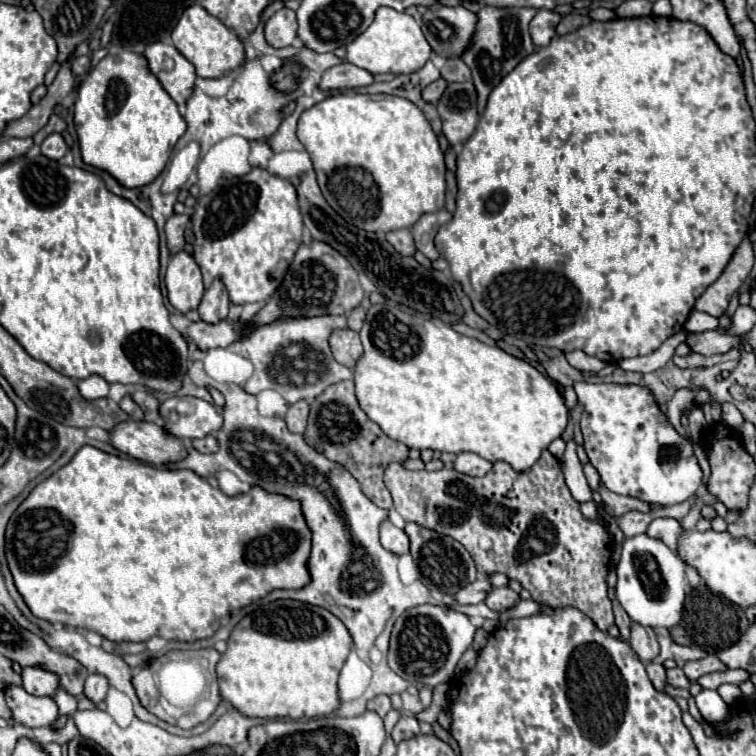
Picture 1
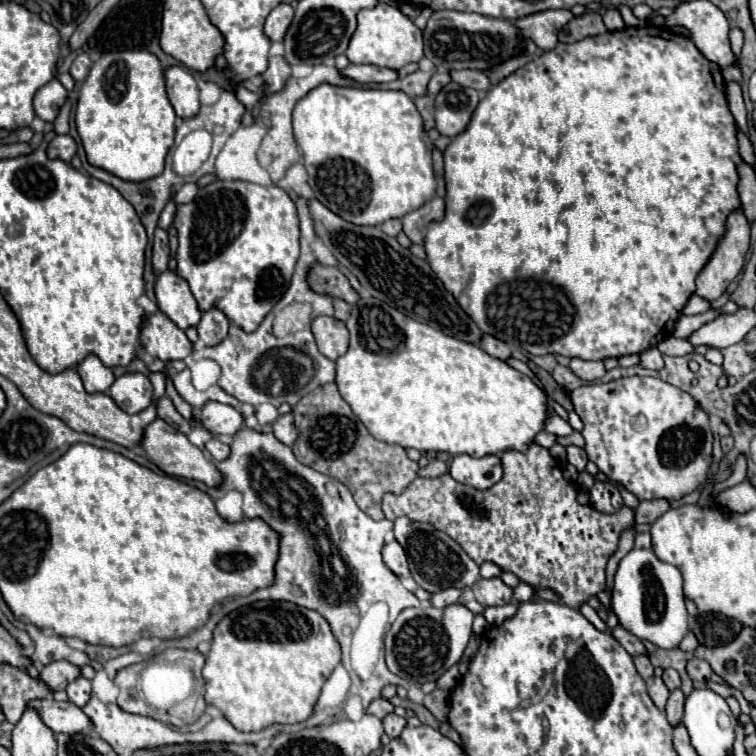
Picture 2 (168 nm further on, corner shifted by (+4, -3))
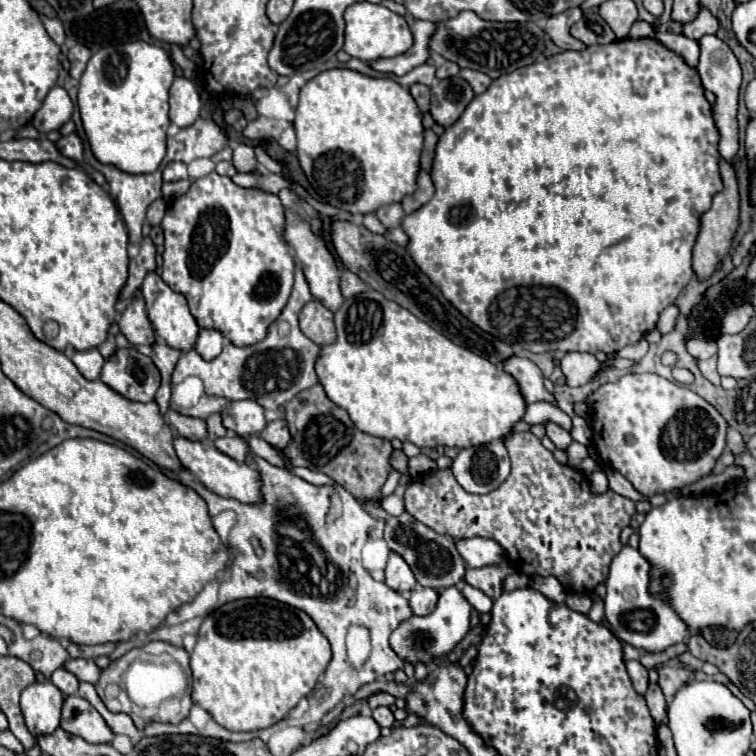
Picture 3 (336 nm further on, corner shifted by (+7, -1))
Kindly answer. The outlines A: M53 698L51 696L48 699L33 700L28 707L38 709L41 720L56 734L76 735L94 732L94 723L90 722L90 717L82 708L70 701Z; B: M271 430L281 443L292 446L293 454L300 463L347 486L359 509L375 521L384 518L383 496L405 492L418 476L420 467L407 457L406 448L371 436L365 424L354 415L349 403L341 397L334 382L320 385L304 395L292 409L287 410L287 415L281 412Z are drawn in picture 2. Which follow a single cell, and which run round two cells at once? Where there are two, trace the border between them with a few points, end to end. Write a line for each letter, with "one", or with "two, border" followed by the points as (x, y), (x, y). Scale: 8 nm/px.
A: one
B: two, border (290, 410), (297, 431), (297, 438), (292, 445)

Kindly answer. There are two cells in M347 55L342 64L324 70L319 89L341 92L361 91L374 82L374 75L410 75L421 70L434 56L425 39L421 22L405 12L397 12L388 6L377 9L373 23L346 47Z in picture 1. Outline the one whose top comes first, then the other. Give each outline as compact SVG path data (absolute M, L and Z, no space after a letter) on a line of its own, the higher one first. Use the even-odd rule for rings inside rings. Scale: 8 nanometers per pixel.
M388 6L377 9L373 23L346 47L344 61L354 64L371 74L410 75L421 70L434 56L425 39L421 22L405 12L397 12Z
M344 61L324 70L320 81L317 87L325 91L361 91L374 82L374 74Z

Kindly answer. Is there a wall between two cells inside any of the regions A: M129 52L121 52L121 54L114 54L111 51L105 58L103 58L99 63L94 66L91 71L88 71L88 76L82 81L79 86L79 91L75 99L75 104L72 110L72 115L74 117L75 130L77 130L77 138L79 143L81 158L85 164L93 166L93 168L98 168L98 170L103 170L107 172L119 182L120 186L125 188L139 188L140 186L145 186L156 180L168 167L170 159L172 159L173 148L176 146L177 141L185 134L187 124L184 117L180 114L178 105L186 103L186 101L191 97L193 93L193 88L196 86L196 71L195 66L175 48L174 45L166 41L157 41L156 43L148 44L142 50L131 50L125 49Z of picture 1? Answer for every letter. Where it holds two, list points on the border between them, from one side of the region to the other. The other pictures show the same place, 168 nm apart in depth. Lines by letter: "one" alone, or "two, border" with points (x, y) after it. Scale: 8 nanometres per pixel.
A: two, border (139, 51), (146, 62), (147, 69), (177, 105)

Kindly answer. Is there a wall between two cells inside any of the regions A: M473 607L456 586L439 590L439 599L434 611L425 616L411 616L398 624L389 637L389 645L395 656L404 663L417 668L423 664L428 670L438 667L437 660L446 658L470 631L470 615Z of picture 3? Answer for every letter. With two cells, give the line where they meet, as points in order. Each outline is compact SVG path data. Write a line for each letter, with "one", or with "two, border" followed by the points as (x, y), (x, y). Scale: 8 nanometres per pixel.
A: one

